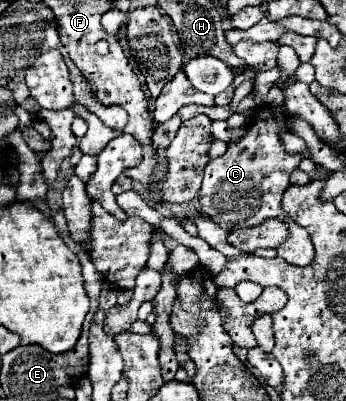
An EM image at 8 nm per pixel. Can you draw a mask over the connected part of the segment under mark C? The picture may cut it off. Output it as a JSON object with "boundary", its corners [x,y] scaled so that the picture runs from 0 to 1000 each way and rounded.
{"boundary":[[[749,272],[737,282],[731,322],[720,322],[697,352],[668,357],[650,387],[610,397],[592,416],[592,441],[575,476],[581,531],[656,576],[737,566],[783,541],[841,551],[812,516],[812,496],[824,471],[841,461],[835,436],[858,421],[864,401],[870,387],[835,387],[812,367],[806,312],[789,272]]]}

